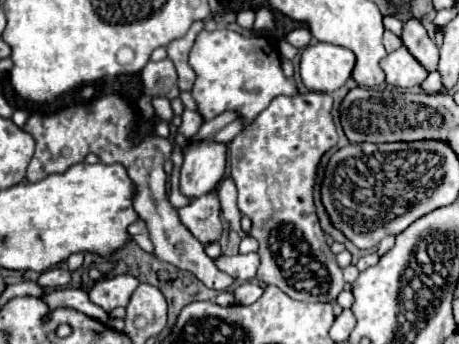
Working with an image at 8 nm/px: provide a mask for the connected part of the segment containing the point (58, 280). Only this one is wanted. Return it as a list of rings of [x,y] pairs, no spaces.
[[[48,269],[44,271],[38,281],[36,281],[40,287],[50,287],[50,289],[56,289],[56,287],[64,287],[70,283],[70,271],[66,269]]]

